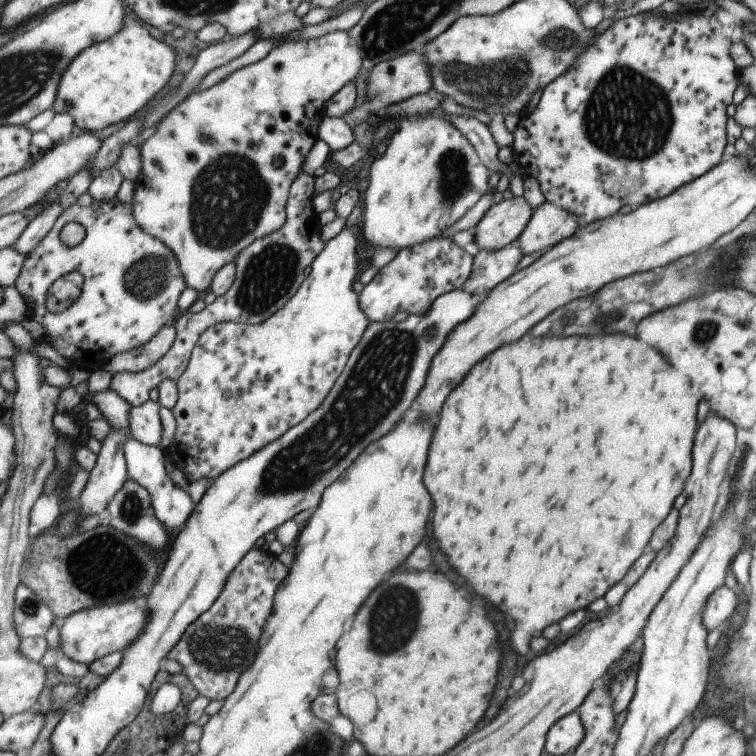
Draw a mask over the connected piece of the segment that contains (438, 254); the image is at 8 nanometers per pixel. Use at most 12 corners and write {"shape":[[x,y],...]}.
{"shape":[[450,238],[401,249],[360,293],[372,321],[424,315],[470,279]]}

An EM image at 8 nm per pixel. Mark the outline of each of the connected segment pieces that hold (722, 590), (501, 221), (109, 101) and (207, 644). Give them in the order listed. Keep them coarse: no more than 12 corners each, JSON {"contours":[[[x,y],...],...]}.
{"contours":[[[716,588],[702,610],[704,627],[713,630],[729,620],[738,591]],[[523,197],[492,205],[475,225],[480,250],[524,233],[534,210]],[[137,16],[63,73],[53,111],[83,132],[141,112],[177,51]],[[254,548],[168,658],[225,702],[290,568]]]}

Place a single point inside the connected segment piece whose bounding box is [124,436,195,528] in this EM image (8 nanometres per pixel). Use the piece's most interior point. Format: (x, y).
(146, 464)

